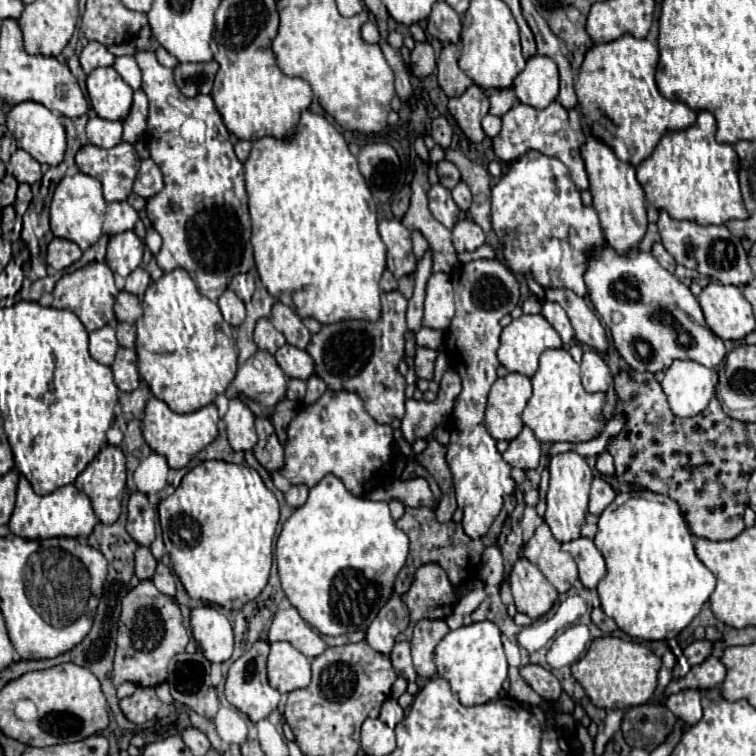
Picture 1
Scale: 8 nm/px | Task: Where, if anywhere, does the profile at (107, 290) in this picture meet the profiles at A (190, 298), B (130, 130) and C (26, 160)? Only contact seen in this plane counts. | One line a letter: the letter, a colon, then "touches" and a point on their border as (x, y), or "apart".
A: apart
B: apart
C: apart

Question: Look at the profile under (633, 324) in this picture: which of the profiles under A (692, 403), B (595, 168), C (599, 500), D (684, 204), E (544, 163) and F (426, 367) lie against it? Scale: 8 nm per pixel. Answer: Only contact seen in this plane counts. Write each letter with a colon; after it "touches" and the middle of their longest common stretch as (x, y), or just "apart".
A: touches (690, 360)
B: touches (617, 252)
C: apart
D: apart
E: touches (587, 268)
F: apart

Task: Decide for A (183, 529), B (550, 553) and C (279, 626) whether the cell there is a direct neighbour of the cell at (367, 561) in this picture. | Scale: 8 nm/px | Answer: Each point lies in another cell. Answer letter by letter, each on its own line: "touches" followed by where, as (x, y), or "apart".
A: touches (274, 545)
B: apart
C: touches (303, 618)

